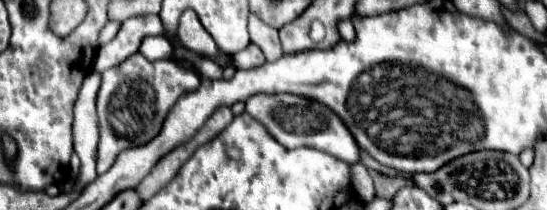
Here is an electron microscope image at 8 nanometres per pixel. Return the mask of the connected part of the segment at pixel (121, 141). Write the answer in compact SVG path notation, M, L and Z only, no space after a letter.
M141 53L125 59L119 67L115 67L115 71L123 77L123 81L121 77L103 73L103 83L97 95L97 115L101 123L97 175L109 171L121 151L149 143L161 131L163 121L175 101L183 93L197 89L201 83L195 71L181 67L175 60L147 61Z

